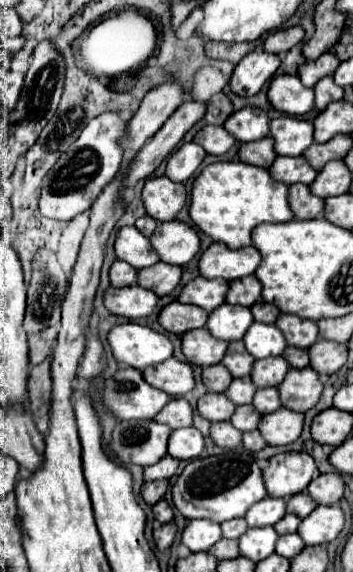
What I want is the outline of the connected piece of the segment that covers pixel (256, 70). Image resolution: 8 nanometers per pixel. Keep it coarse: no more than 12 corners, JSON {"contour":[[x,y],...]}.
{"contour":[[245,55],[229,79],[239,97],[257,95],[275,75],[279,57]]}

